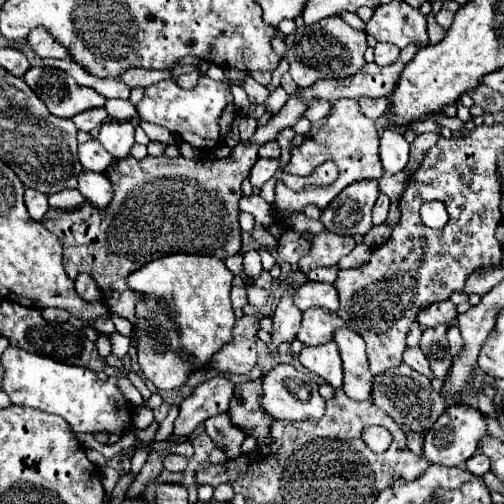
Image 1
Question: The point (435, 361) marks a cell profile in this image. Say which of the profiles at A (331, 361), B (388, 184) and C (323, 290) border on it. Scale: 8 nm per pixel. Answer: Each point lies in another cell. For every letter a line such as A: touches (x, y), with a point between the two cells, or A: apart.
A: apart
B: apart
C: apart

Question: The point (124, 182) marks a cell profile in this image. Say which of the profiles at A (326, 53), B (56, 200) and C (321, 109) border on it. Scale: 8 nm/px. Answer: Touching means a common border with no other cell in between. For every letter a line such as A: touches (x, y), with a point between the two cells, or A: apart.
A: touches (335, 78)
B: touches (67, 209)
C: touches (317, 98)

